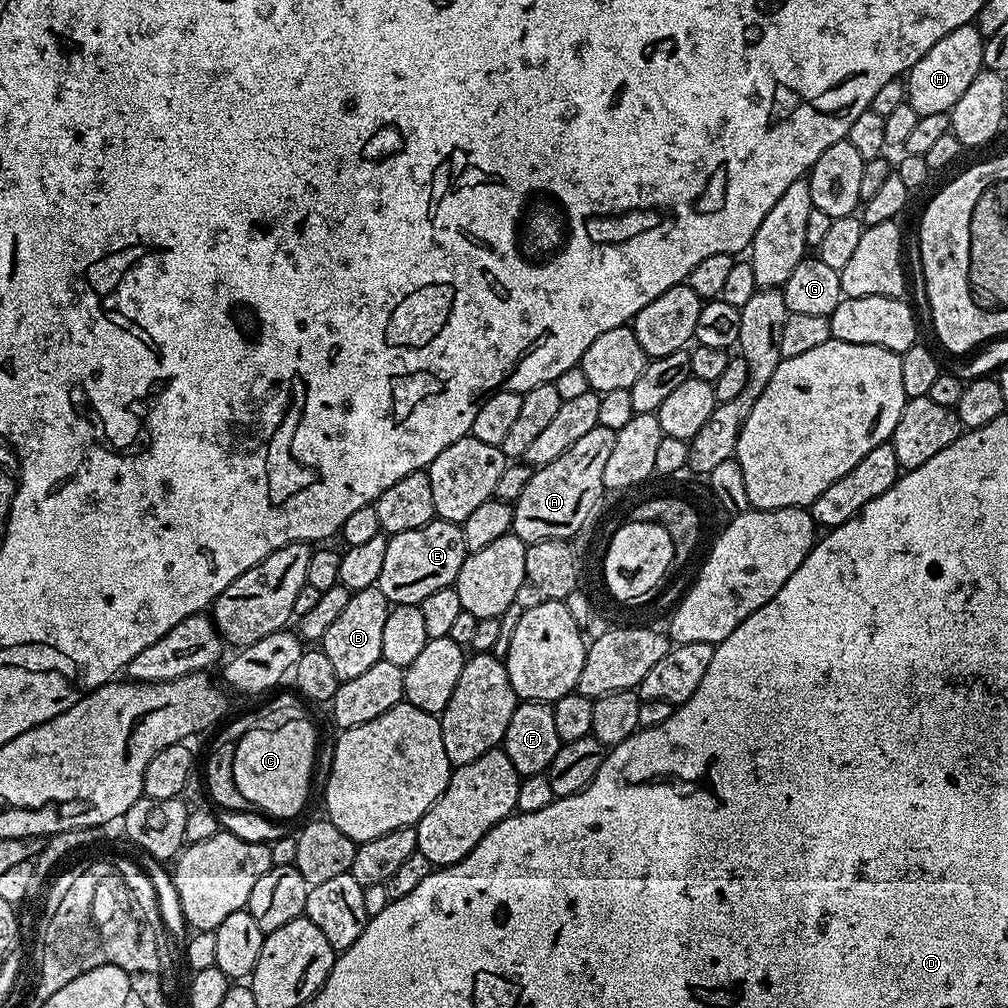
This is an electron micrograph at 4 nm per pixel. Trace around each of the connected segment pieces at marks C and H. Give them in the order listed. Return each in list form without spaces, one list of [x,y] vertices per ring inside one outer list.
[[[311,719],[286,722],[286,726],[278,726],[270,730],[250,730],[236,744],[236,753],[232,759],[232,781],[234,786],[246,798],[253,808],[261,808],[268,816],[277,816],[280,820],[288,820],[296,816],[310,800],[310,774],[312,763],[316,757],[318,731],[310,722]]]
[[[962,22],[958,30],[946,34],[918,62],[906,73],[906,103],[914,106],[914,110],[919,116],[926,114],[951,113],[952,107],[966,94],[970,82],[984,68],[982,62],[982,46],[984,37],[977,30],[975,23]]]

